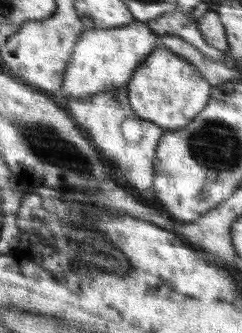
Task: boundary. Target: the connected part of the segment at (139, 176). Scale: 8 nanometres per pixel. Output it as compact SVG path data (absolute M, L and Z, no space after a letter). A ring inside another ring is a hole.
M116 89L113 91L102 91L86 97L74 98L68 97L70 112L78 124L86 128L86 132L90 133L90 141L93 145L102 151L102 156L106 160L110 160L111 166L118 168L120 176L124 176L124 180L130 184L132 192L138 192L137 195L144 198L148 202L153 190L154 174L156 174L156 158L157 146L164 134L162 127L154 124L154 121L146 120L134 112L134 108L130 107L127 89ZM124 120L136 120L140 126L140 140L138 142L128 142L124 138L122 132L122 122Z

